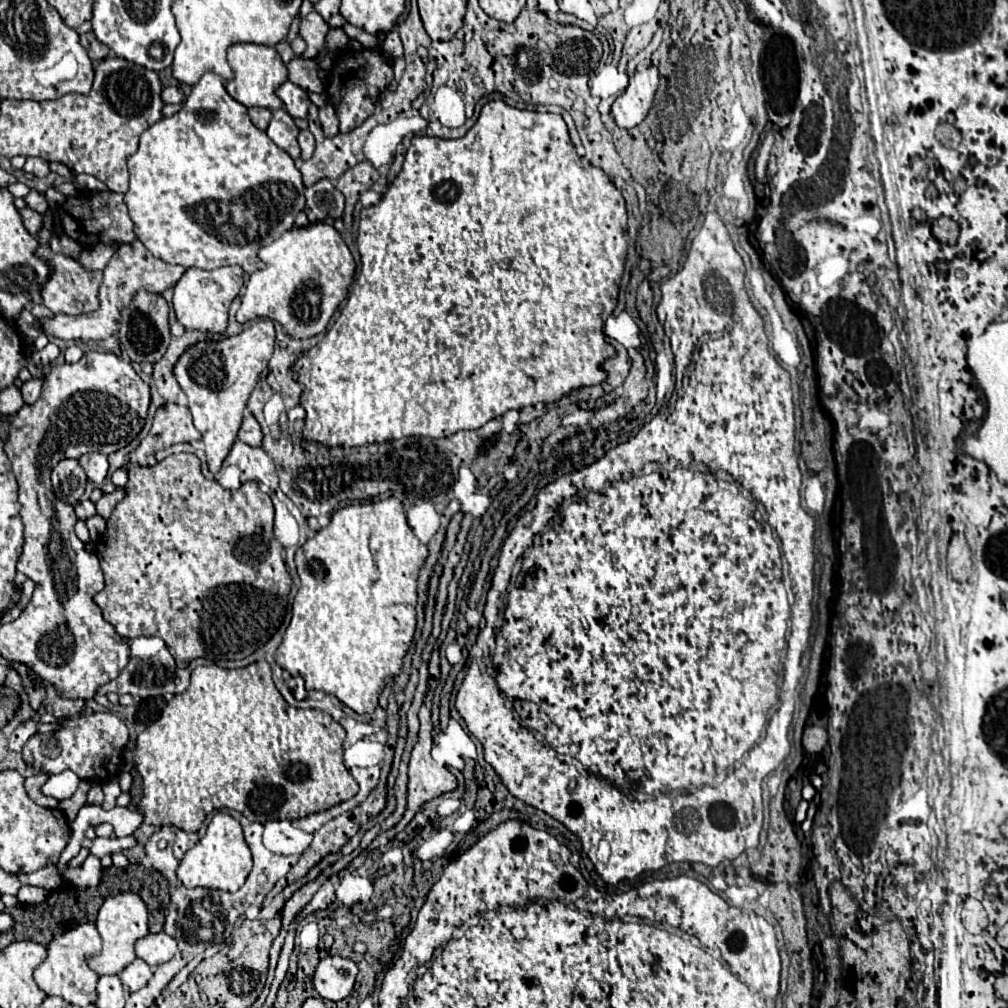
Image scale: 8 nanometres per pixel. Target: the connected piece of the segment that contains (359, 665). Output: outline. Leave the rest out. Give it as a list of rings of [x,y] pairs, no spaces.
[[[390,496],[386,500],[380,500],[380,502],[366,500],[362,504],[352,504],[352,506],[346,506],[342,510],[338,510],[336,514],[332,514],[330,524],[326,528],[318,530],[316,536],[308,538],[306,544],[296,550],[296,558],[294,560],[296,560],[296,570],[298,570],[302,586],[300,586],[296,598],[294,598],[292,622],[286,628],[286,634],[284,634],[284,640],[282,640],[280,648],[276,650],[276,656],[274,656],[276,664],[282,666],[284,670],[288,670],[292,676],[304,678],[306,690],[322,690],[326,694],[332,694],[342,704],[346,704],[348,708],[352,708],[358,714],[374,712],[374,708],[378,706],[378,696],[380,696],[380,692],[384,688],[384,678],[386,676],[394,676],[394,674],[400,672],[400,664],[402,664],[402,660],[413,642],[416,630],[416,612],[414,612],[414,606],[416,606],[416,580],[418,580],[418,572],[420,572],[426,556],[428,556],[428,548],[422,542],[418,542],[418,538],[410,530],[408,522],[406,522],[404,506],[394,496]]]

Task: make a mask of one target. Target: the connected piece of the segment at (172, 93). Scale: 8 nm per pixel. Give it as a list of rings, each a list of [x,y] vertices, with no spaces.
[[[168,86],[168,88],[162,90],[162,100],[166,104],[180,104],[184,100],[184,94],[178,86]]]

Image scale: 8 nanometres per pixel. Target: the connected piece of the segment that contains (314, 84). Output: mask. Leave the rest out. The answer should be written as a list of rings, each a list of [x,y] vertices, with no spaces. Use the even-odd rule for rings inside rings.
[[[292,58],[288,64],[288,80],[300,86],[302,90],[308,92],[324,92],[324,84],[318,76],[318,66],[314,60],[302,60],[302,58]]]

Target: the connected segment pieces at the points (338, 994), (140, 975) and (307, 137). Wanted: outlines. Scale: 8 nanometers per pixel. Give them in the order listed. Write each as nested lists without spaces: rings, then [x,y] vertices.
[[[326,956],[318,962],[314,972],[314,988],[326,1000],[344,1000],[350,996],[358,968],[350,958]]]
[[[134,958],[134,962],[130,962],[118,976],[128,992],[136,992],[142,986],[146,986],[146,982],[150,980],[152,974],[150,974],[148,964],[142,958]]]
[[[302,130],[298,134],[298,144],[300,144],[300,160],[308,160],[314,154],[314,136],[310,134],[310,130]]]

